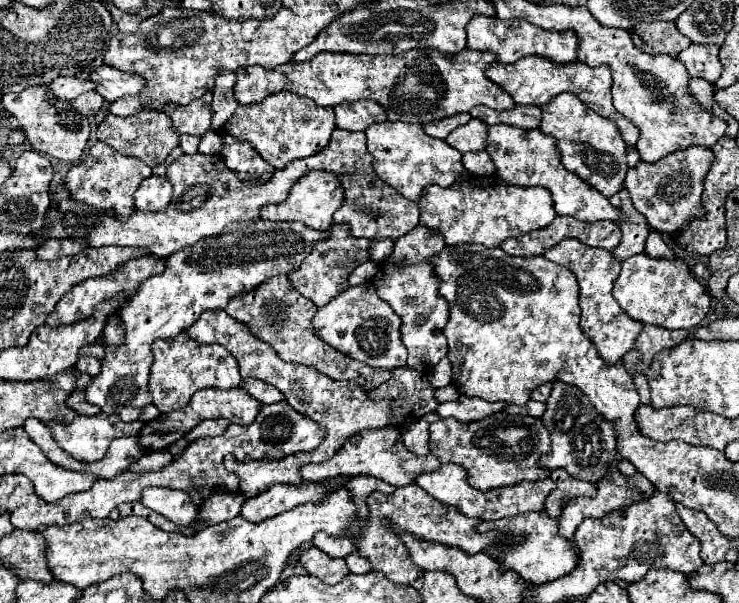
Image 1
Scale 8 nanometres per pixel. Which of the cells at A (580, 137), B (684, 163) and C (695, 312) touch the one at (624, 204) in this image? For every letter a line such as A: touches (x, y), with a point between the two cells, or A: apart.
A: touches (616, 193)
B: touches (637, 209)
C: touches (632, 255)

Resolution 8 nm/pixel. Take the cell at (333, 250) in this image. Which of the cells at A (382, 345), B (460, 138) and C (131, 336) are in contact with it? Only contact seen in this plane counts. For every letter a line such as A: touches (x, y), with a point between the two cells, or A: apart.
A: touches (334, 297)
B: apart
C: touches (308, 253)

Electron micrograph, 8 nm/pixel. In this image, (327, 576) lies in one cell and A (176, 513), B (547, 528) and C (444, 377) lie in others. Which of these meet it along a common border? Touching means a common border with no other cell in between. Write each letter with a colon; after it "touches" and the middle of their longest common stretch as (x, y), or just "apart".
A: apart
B: apart
C: apart

